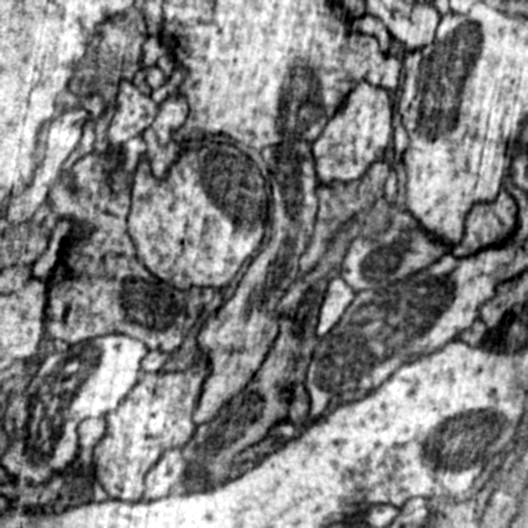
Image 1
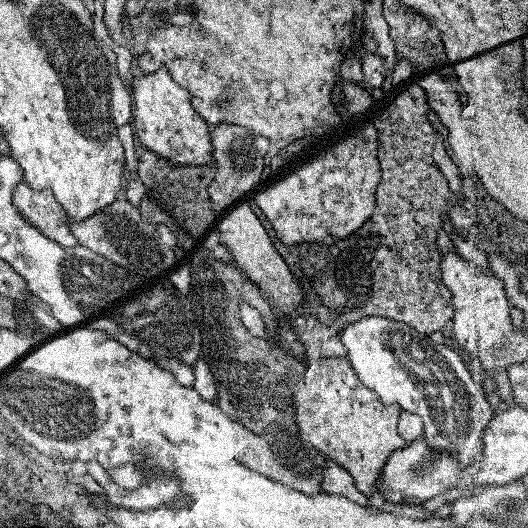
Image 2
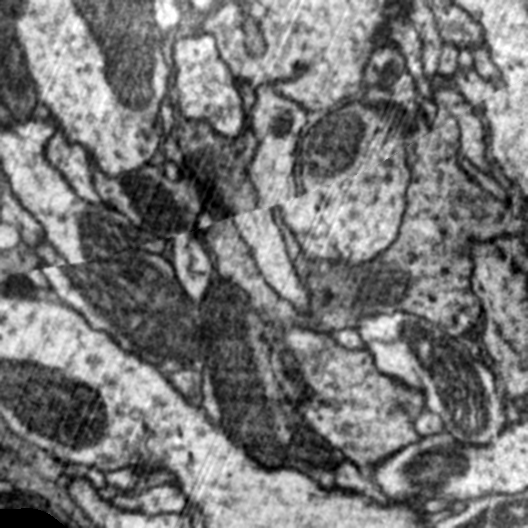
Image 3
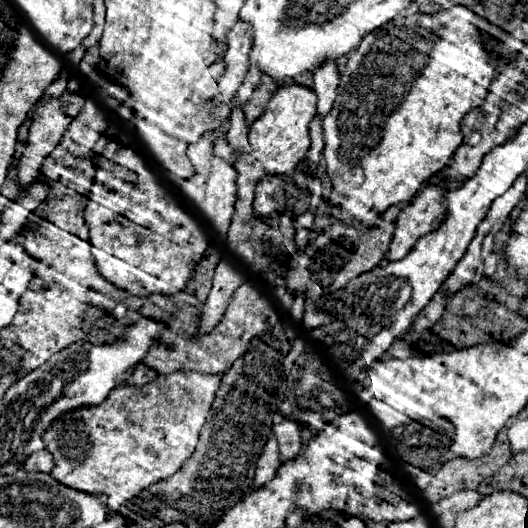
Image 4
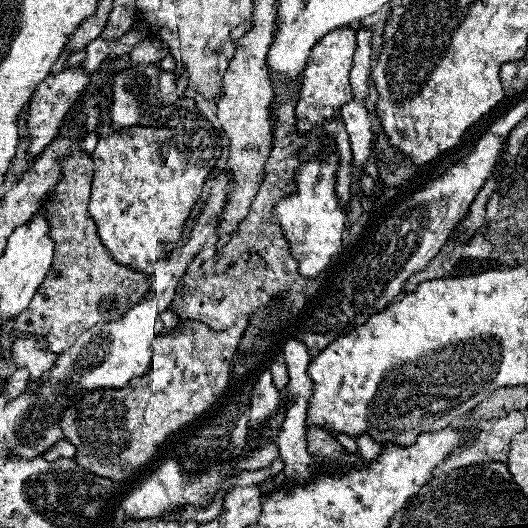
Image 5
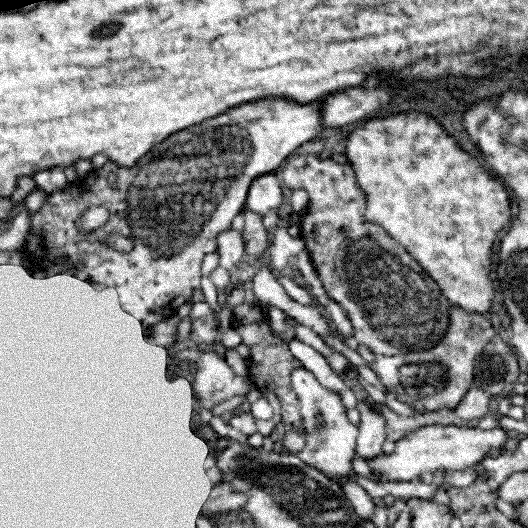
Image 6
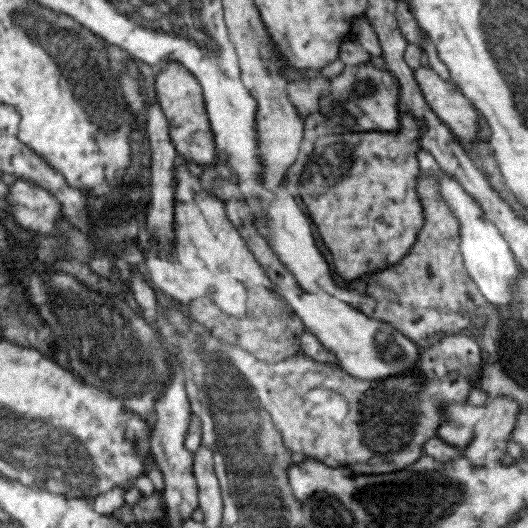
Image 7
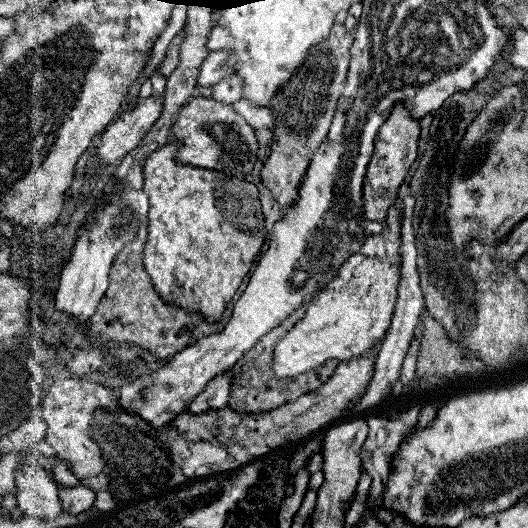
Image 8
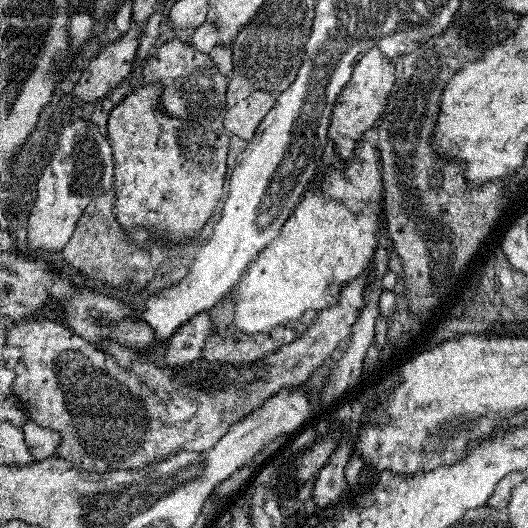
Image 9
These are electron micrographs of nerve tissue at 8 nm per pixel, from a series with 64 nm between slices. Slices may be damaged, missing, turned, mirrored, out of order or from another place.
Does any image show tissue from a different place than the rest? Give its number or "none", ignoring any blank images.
6

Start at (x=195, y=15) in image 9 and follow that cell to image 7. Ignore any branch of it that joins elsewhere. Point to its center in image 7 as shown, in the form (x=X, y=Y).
(x=361, y=30)

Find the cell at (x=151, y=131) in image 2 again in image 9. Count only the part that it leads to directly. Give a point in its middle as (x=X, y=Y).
(x=362, y=104)

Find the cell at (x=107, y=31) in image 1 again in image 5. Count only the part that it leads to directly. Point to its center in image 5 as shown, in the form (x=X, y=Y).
(x=92, y=29)

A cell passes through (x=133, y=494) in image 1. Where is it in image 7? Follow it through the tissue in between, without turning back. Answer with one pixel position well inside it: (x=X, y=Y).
(x=378, y=427)

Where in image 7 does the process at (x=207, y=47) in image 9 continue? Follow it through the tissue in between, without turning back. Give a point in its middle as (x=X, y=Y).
(x=350, y=53)

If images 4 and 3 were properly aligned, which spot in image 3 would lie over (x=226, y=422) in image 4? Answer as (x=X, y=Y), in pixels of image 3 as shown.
(x=253, y=373)

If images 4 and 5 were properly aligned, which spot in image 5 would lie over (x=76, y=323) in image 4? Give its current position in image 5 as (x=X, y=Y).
(x=91, y=311)

